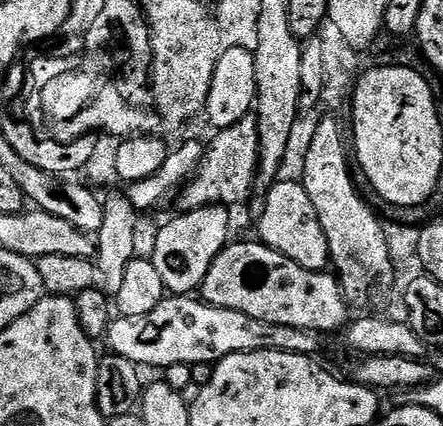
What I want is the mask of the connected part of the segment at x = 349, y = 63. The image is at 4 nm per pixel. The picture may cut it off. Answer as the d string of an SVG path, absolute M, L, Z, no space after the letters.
M328 17L324 19L320 25L317 38L321 41L322 48L322 66L323 66L323 89L322 89L322 104L326 105L333 111L334 118L338 121L338 128L340 130L341 146L344 147L344 154L347 168L351 171L351 183L355 187L355 191L372 210L380 213L380 216L388 223L393 223L397 227L419 227L422 222L419 219L403 219L403 215L411 215L411 207L403 207L387 203L380 197L378 193L373 191L372 182L365 176L361 169L360 159L356 155L356 139L355 139L355 122L352 117L351 97L354 95L354 83L358 78L361 66L357 55L358 50L350 46L346 38L339 32L337 23L334 18Z

